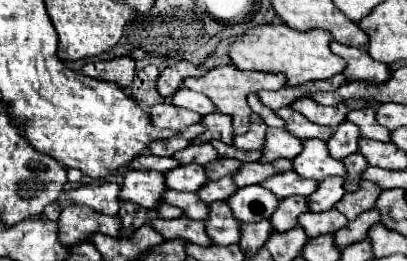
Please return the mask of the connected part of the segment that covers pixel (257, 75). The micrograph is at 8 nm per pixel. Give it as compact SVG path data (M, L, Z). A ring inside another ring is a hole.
M219 66L207 72L207 76L201 78L187 78L185 80L185 88L195 90L195 92L203 92L205 96L211 98L211 102L217 106L219 112L225 112L233 118L233 128L235 134L247 134L249 132L249 116L253 114L249 104L247 104L247 96L249 94L257 94L261 90L279 90L283 88L287 82L281 74L265 74L265 72L255 72L255 70L239 70L235 66Z

